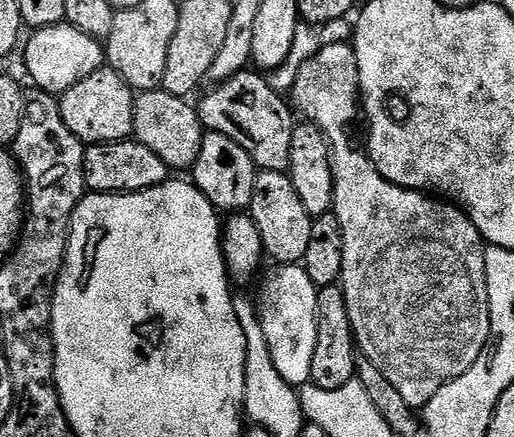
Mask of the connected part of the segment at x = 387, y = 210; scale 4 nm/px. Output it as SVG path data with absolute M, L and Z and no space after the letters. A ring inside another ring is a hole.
M349 42L333 43L321 47L311 59L297 64L294 85L288 95L293 110L303 120L316 124L330 147L334 182L332 214L340 221L344 237L340 286L348 305L357 350L388 377L410 407L424 409L444 385L476 365L476 357L480 357L490 341L492 309L488 305L484 269L486 247L481 233L461 207L425 191L398 187L381 175L365 150L357 151L350 144L346 126L360 111L359 85L360 73L353 46Z

